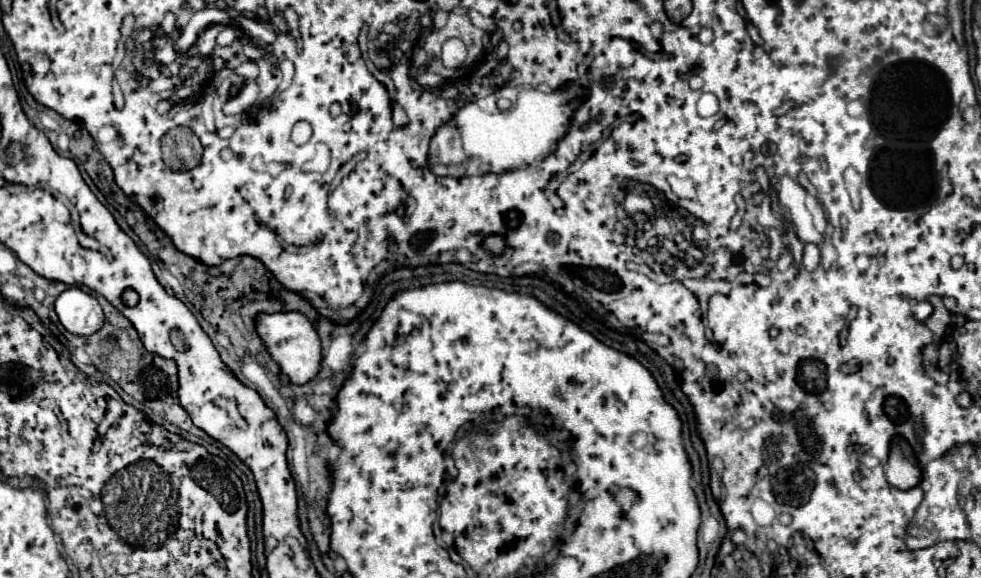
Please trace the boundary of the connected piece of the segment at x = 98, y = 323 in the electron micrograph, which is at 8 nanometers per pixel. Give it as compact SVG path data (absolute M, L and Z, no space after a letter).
M70 287L58 295L56 313L60 323L76 335L92 335L104 325L104 313L96 297L78 287Z

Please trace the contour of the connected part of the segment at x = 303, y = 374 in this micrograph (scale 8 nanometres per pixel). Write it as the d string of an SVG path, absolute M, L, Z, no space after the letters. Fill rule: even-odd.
M298 311L256 315L256 329L258 329L256 333L262 339L266 351L278 363L280 375L284 375L294 385L308 383L310 379L316 377L316 373L320 371L322 347L320 347L320 337L314 329L314 325L308 321L308 317L304 317ZM282 339L286 341L286 345L282 345Z

